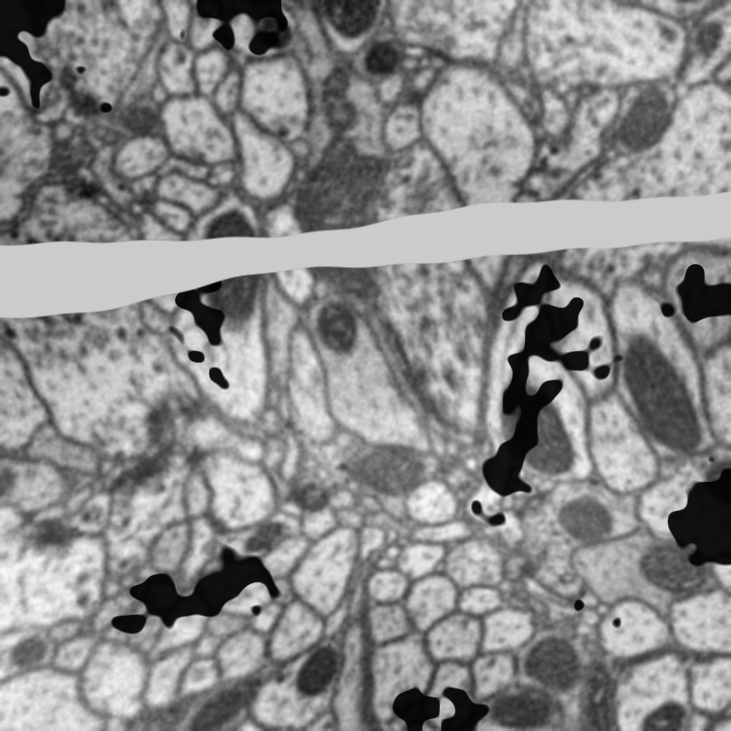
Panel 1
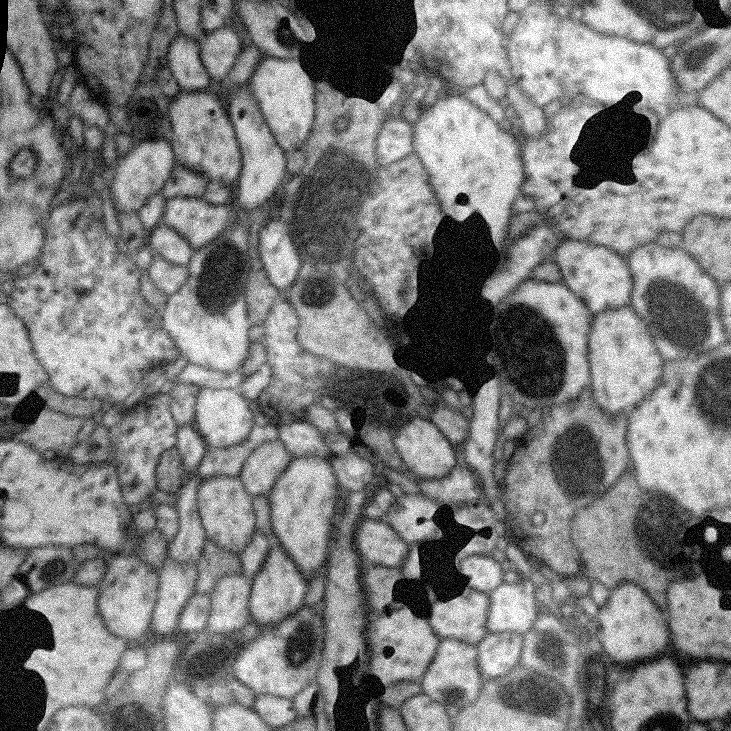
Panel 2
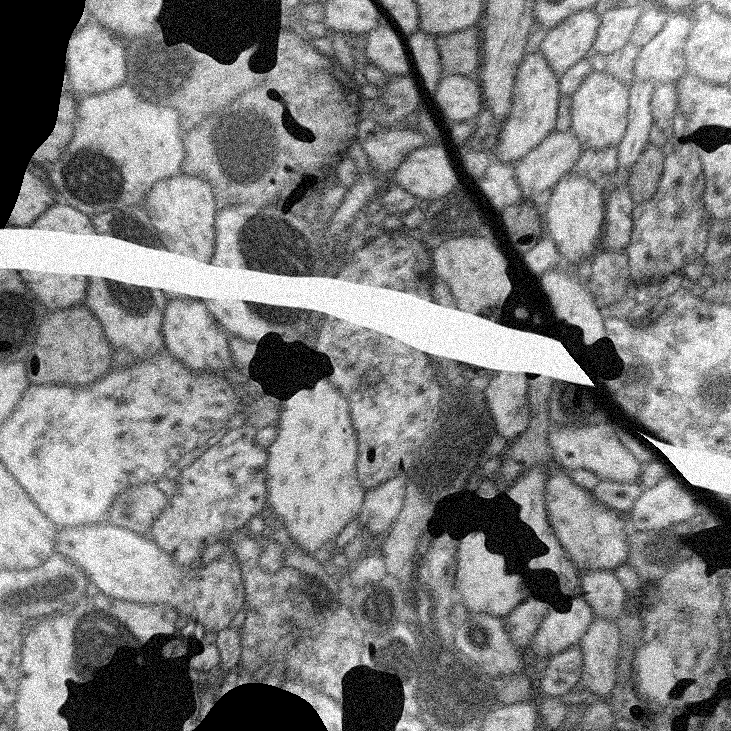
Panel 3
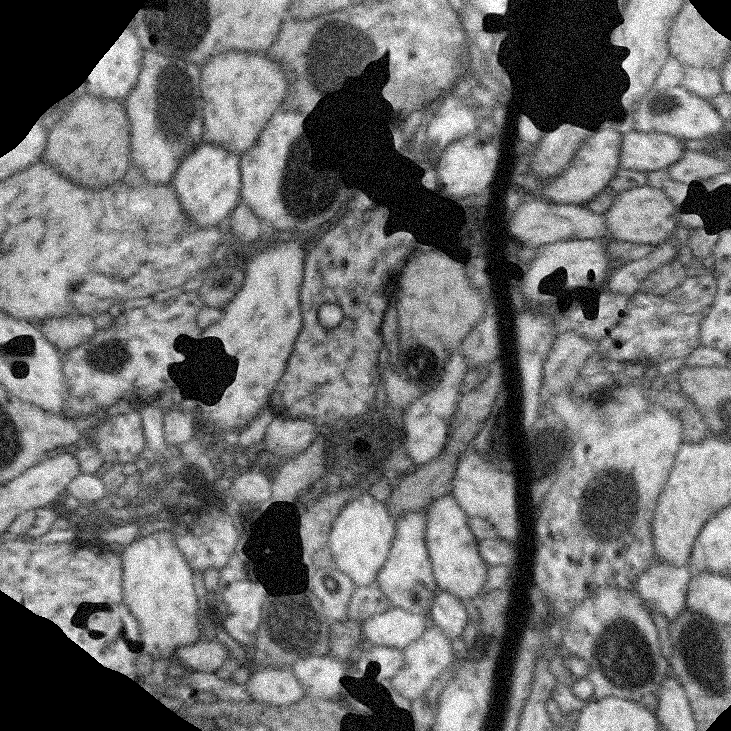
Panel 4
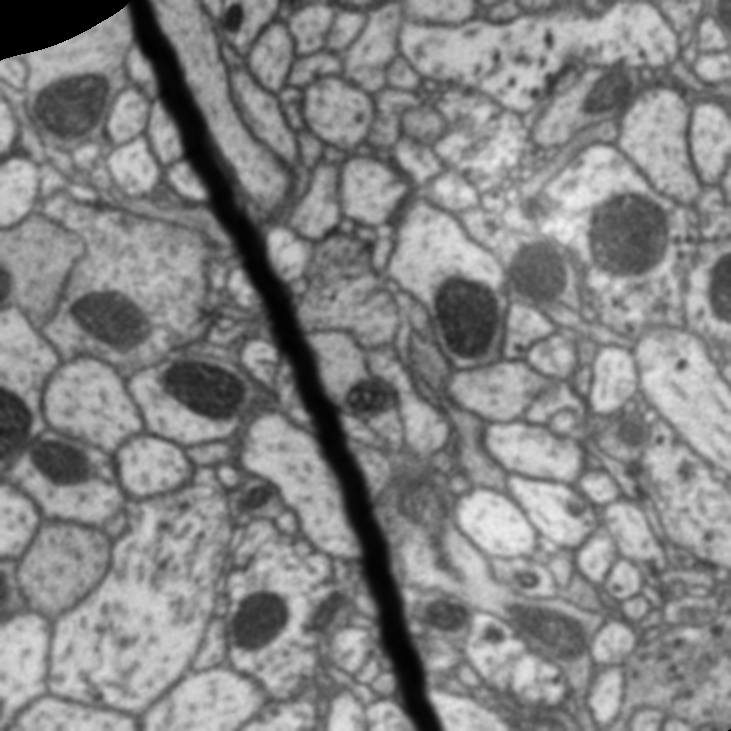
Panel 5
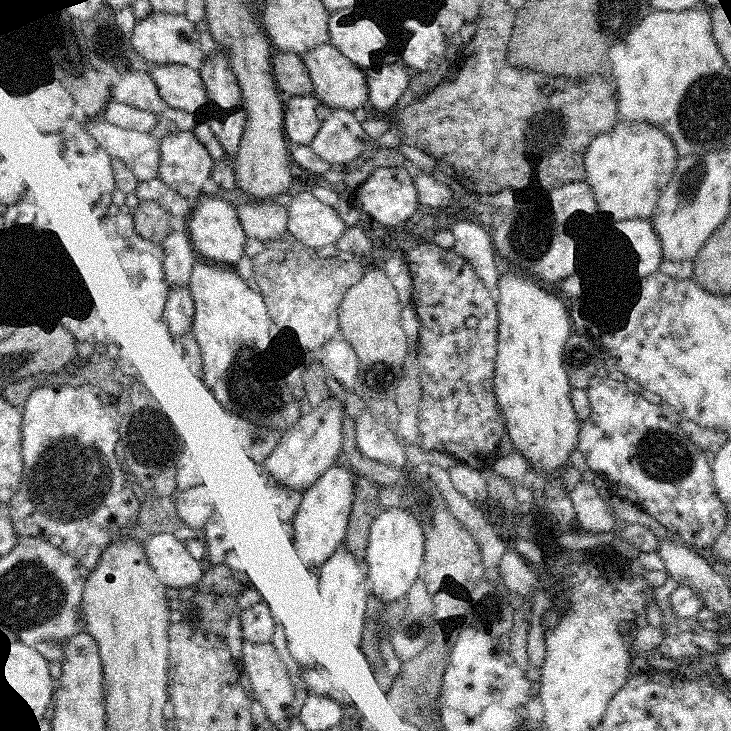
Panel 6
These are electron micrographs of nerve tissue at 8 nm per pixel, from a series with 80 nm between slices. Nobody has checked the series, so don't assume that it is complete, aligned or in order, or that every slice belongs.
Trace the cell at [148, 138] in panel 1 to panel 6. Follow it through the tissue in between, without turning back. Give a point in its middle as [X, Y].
[172, 566]

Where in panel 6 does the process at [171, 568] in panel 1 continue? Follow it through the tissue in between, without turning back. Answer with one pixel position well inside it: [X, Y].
[150, 221]

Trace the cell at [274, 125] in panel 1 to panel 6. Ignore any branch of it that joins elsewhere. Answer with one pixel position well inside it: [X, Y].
[394, 555]

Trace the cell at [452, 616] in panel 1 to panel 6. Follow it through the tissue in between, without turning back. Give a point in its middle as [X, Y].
[365, 37]

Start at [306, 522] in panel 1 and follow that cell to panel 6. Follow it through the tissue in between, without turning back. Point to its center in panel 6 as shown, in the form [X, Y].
[315, 225]

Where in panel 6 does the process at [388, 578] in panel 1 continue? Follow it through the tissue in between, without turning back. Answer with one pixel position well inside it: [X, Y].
[303, 115]

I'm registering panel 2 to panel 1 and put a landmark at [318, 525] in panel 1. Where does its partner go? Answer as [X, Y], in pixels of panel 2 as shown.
[288, 438]

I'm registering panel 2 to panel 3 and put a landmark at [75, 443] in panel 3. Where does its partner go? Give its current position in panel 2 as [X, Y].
[697, 178]

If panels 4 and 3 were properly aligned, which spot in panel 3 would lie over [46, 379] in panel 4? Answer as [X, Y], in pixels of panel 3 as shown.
[136, 566]

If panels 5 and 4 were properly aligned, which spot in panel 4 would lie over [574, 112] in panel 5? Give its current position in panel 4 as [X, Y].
[709, 386]

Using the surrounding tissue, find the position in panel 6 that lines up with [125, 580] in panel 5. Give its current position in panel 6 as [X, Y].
[703, 321]

